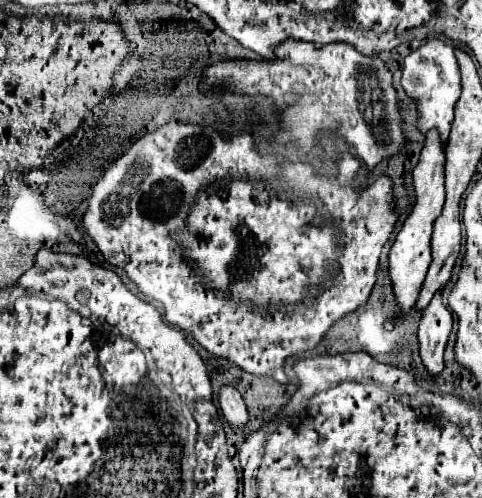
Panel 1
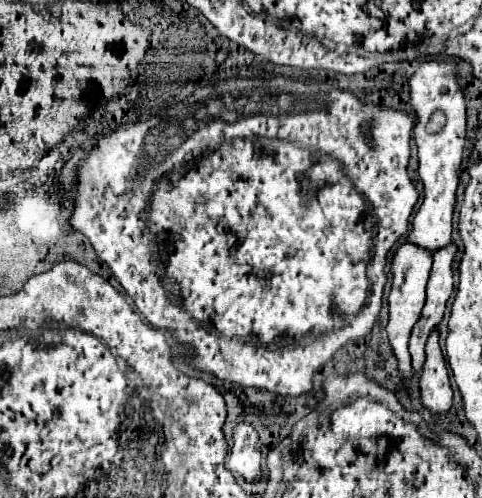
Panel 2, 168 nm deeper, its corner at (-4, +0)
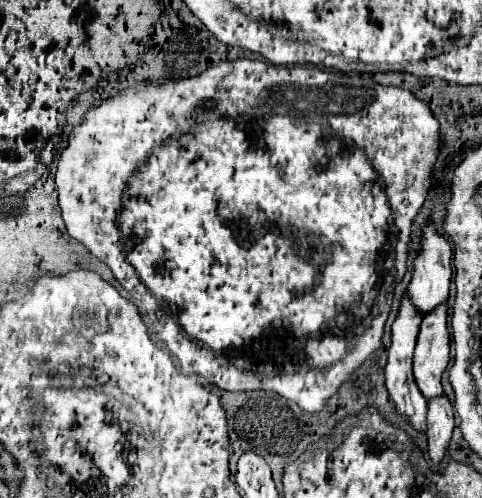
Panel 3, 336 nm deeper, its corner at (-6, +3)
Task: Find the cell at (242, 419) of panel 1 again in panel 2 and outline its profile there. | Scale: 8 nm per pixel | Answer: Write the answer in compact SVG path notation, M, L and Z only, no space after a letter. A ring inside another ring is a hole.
M239 422L233 428L233 444L231 444L227 468L233 472L239 472L249 482L253 482L259 474L259 458L261 458L259 448L261 446L257 444L259 444L259 436L251 424Z

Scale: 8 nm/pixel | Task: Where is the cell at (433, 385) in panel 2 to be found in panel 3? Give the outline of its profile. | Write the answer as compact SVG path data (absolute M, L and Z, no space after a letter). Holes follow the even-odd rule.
M435 397L429 401L427 411L427 443L429 443L429 457L435 465L439 465L449 449L451 433L453 433L453 407L449 399Z

